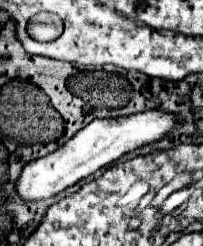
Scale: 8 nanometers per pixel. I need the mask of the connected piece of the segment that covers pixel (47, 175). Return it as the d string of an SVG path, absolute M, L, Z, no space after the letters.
M146 110L140 114L130 114L124 118L102 118L92 120L86 128L82 128L72 140L68 140L62 148L56 152L38 158L30 164L26 164L20 172L20 178L16 180L16 192L20 194L18 200L22 202L36 202L36 200L48 200L64 192L66 188L74 186L78 180L94 174L102 166L108 166L116 162L120 156L162 140L170 130L176 130L180 124L178 114L164 114L162 110Z

